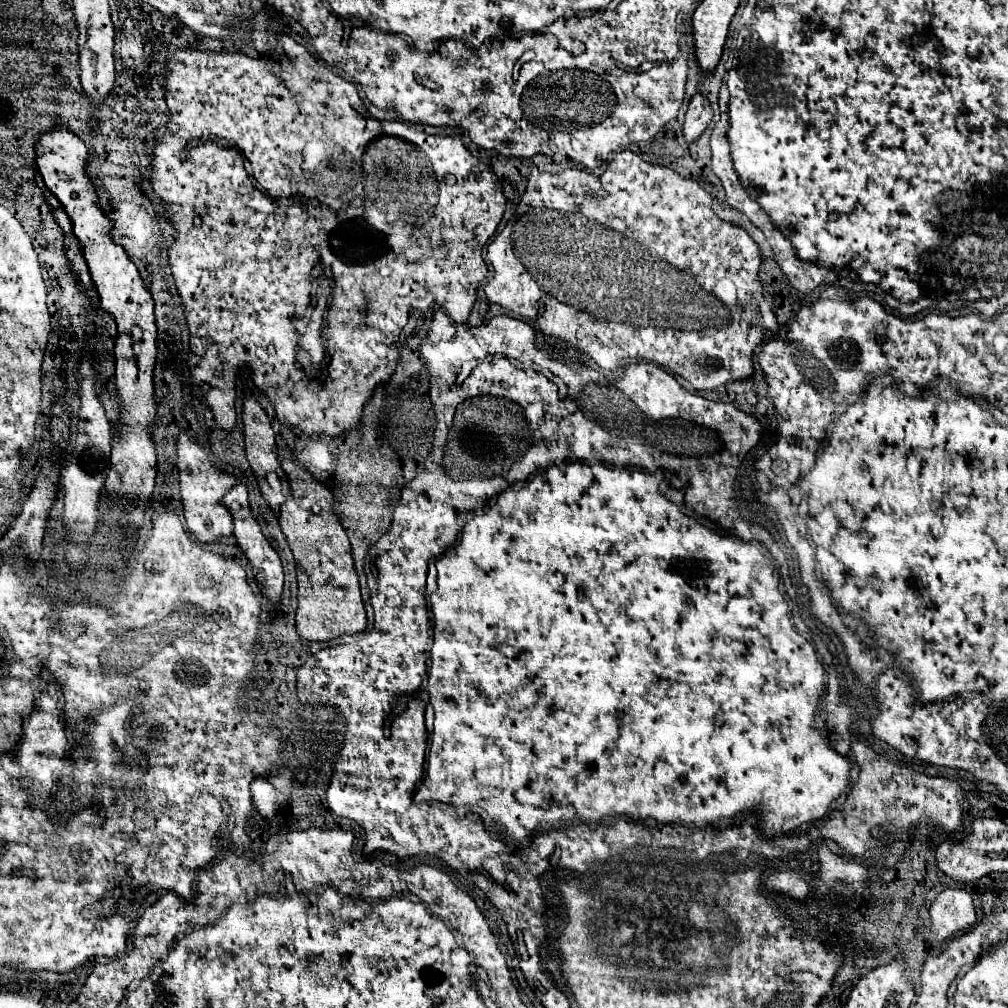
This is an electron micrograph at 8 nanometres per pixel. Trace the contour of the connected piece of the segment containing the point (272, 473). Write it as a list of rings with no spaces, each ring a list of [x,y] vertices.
[[[245,398],[243,400],[243,434],[245,434],[245,452],[247,452],[247,460],[257,476],[257,482],[259,482],[259,488],[261,488],[261,494],[265,498],[265,502],[273,508],[273,512],[277,514],[279,512],[279,506],[285,502],[285,498],[289,496],[289,486],[287,486],[287,480],[285,480],[285,474],[281,472],[281,466],[277,462],[277,456],[275,456],[275,434],[273,434],[273,428],[271,428],[271,420],[269,416],[265,414],[265,410],[261,408],[261,404],[257,404],[257,400],[253,398]]]

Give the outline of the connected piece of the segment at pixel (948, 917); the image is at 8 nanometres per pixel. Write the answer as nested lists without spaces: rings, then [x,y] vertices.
[[[961,888],[945,890],[937,896],[929,910],[931,916],[931,948],[937,948],[949,936],[965,932],[977,922],[977,910],[969,892]]]

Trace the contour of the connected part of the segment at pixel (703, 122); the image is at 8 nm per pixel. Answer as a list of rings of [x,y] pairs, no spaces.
[[[701,92],[695,94],[685,112],[685,126],[683,126],[685,140],[687,142],[697,140],[697,136],[703,134],[703,130],[707,128],[711,118],[713,118],[713,108],[711,108],[707,96],[703,96]]]

